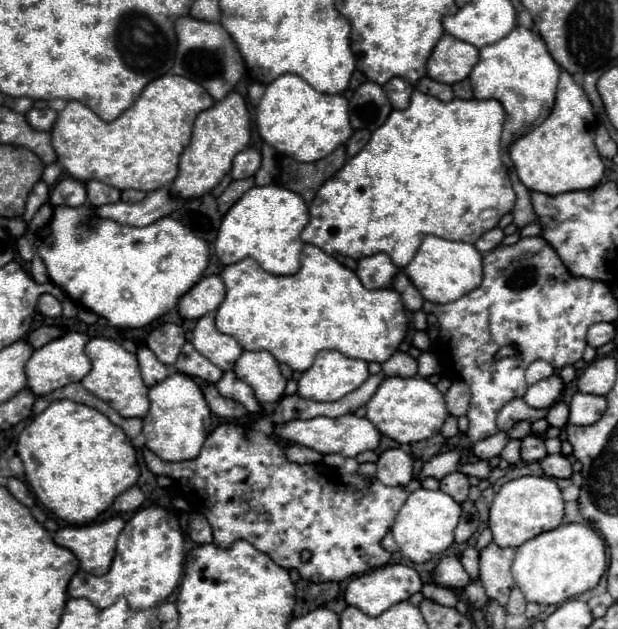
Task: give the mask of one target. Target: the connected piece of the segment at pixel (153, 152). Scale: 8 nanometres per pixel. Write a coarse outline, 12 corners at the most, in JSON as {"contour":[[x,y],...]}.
{"contour":[[152,80],[114,122],[68,102],[52,128],[66,172],[118,190],[172,184],[212,96]]}

